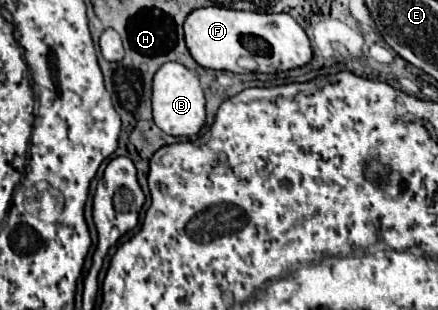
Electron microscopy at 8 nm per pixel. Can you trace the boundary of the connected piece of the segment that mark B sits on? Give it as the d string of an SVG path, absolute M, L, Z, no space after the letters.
M167 62L153 78L153 120L169 136L195 136L205 124L205 98L199 78L177 62Z

